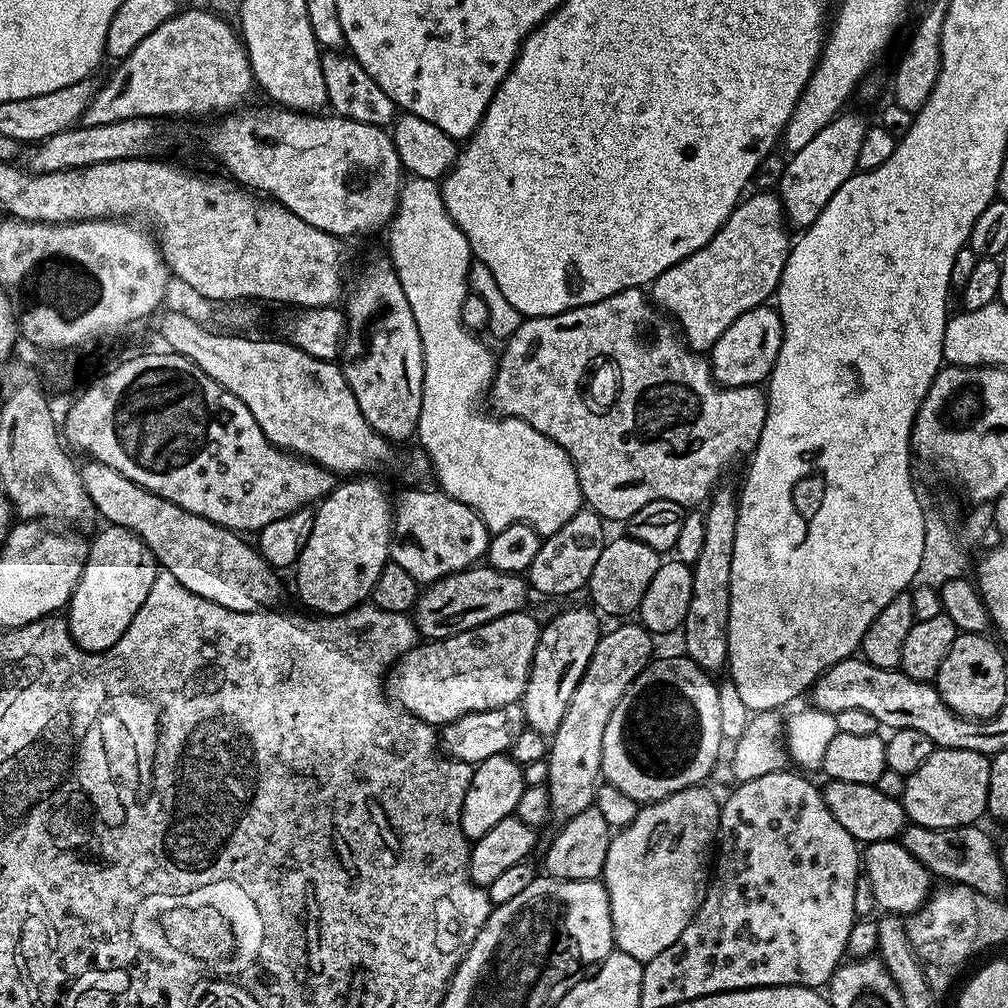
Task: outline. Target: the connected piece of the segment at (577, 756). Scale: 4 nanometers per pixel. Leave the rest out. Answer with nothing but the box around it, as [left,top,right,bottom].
[546,622,654,822]

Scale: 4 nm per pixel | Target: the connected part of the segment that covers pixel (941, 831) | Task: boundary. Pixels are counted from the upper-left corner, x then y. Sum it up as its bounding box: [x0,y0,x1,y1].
[902,823,1006,897]

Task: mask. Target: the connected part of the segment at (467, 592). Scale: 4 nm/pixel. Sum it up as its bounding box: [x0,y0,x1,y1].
[414,566,530,641]

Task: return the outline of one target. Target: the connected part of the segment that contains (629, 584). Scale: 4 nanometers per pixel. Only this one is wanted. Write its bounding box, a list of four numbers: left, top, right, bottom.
[586,534,661,618]

